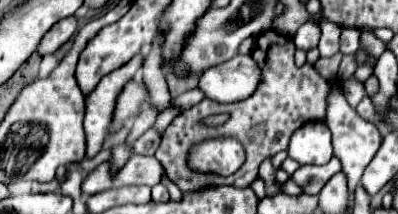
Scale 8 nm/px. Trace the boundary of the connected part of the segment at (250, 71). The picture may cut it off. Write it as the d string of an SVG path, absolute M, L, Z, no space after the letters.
M234 56L232 60L208 68L200 78L200 90L216 102L238 102L260 86L260 66L252 56Z

